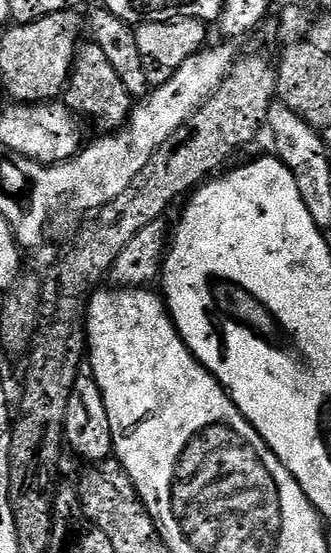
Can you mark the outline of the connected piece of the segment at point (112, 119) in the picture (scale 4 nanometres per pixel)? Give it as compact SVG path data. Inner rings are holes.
M96 43L89 45L87 51L83 49L78 52L73 63L73 72L69 74L69 83L65 87L63 101L74 113L86 113L97 124L98 134L115 134L126 126L129 114L135 106L135 98L124 87L123 80L112 67L102 47Z

